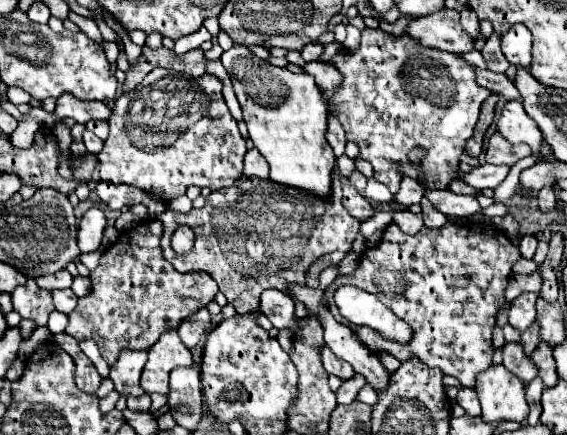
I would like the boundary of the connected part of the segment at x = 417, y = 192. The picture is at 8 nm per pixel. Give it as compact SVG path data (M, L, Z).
M403 178L401 180L401 190L393 196L393 200L401 206L411 206L411 204L419 204L423 196L425 196L425 186L423 184L419 184L417 180L411 180L411 178Z

